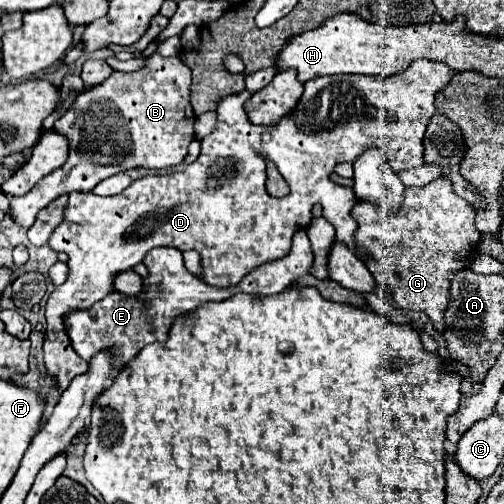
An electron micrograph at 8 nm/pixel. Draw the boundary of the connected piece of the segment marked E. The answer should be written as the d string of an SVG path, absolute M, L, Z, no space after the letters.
M174 247L154 248L147 253L142 263L148 268L148 276L142 280L140 294L128 296L114 290L96 302L96 306L88 310L72 310L64 316L64 326L72 348L86 362L92 358L92 354L96 354L96 350L102 350L104 346L120 346L120 358L116 358L114 374L118 374L120 368L124 368L146 344L166 340L170 324L176 316L194 310L198 304L226 300L232 296L232 286L210 286L190 274L184 265L182 252Z

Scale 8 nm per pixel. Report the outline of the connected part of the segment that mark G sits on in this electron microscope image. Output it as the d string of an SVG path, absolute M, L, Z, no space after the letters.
M442 176L436 182L430 182L424 188L406 188L404 202L396 212L384 212L378 204L358 200L352 208L352 218L358 222L358 228L354 232L354 244L368 254L366 266L374 274L376 282L392 294L394 304L400 310L422 310L432 320L434 328L439 333L444 331L444 312L450 298L450 284L454 278L454 272L464 270L464 258L476 256L476 248L480 242L480 232L476 230L476 212L470 202L456 196L452 188L452 180Z

